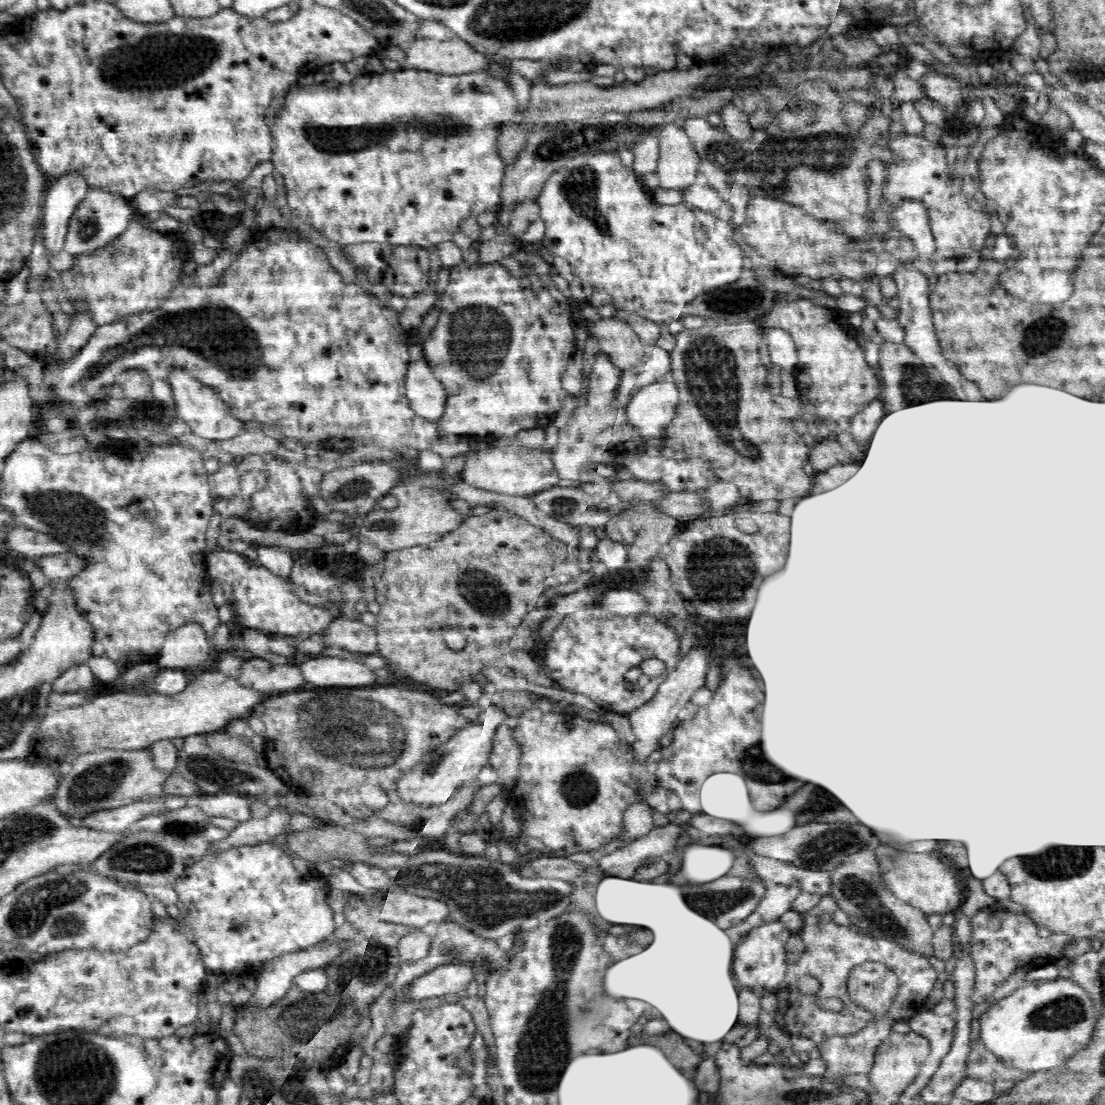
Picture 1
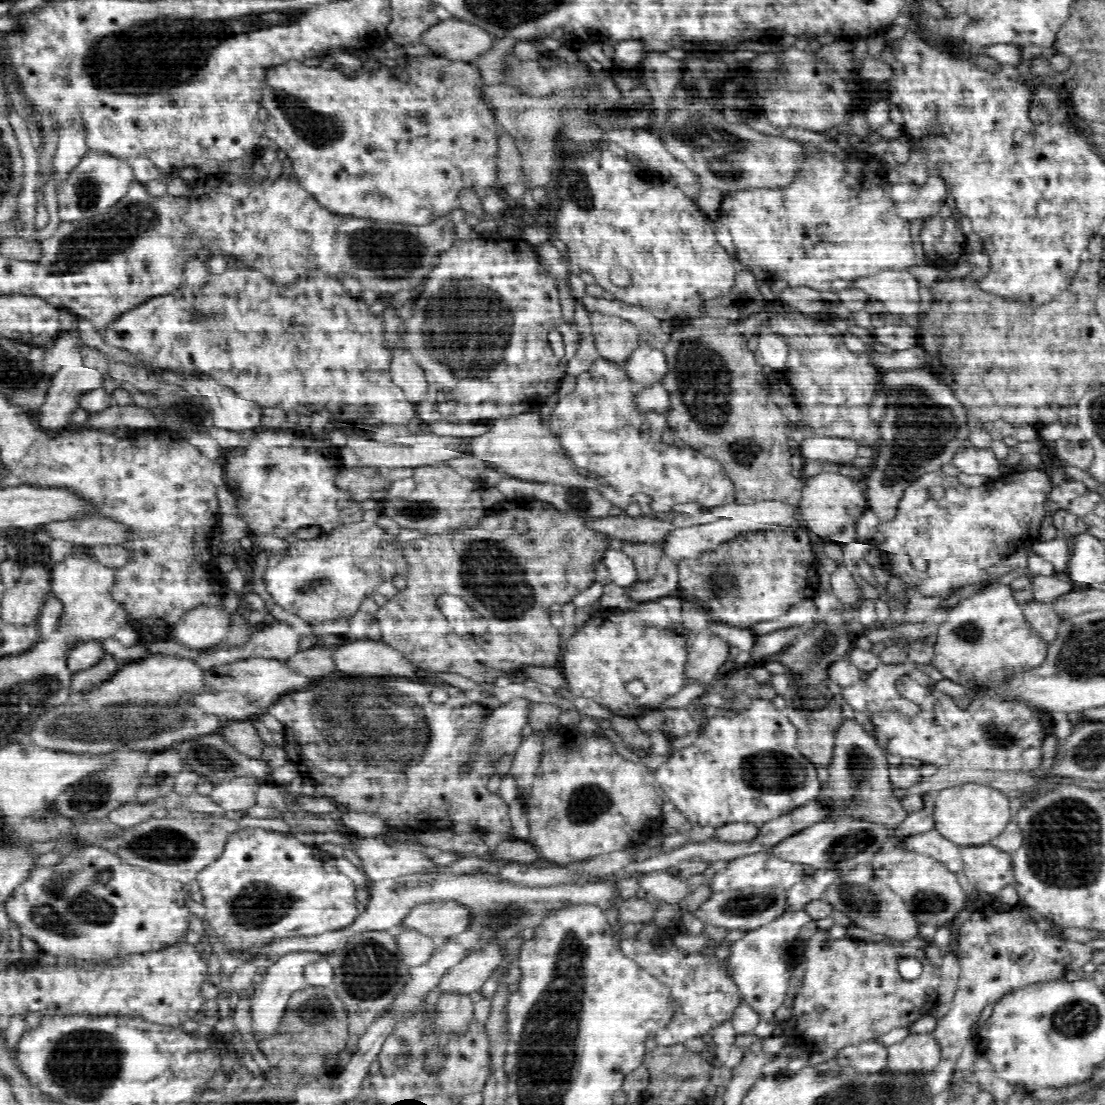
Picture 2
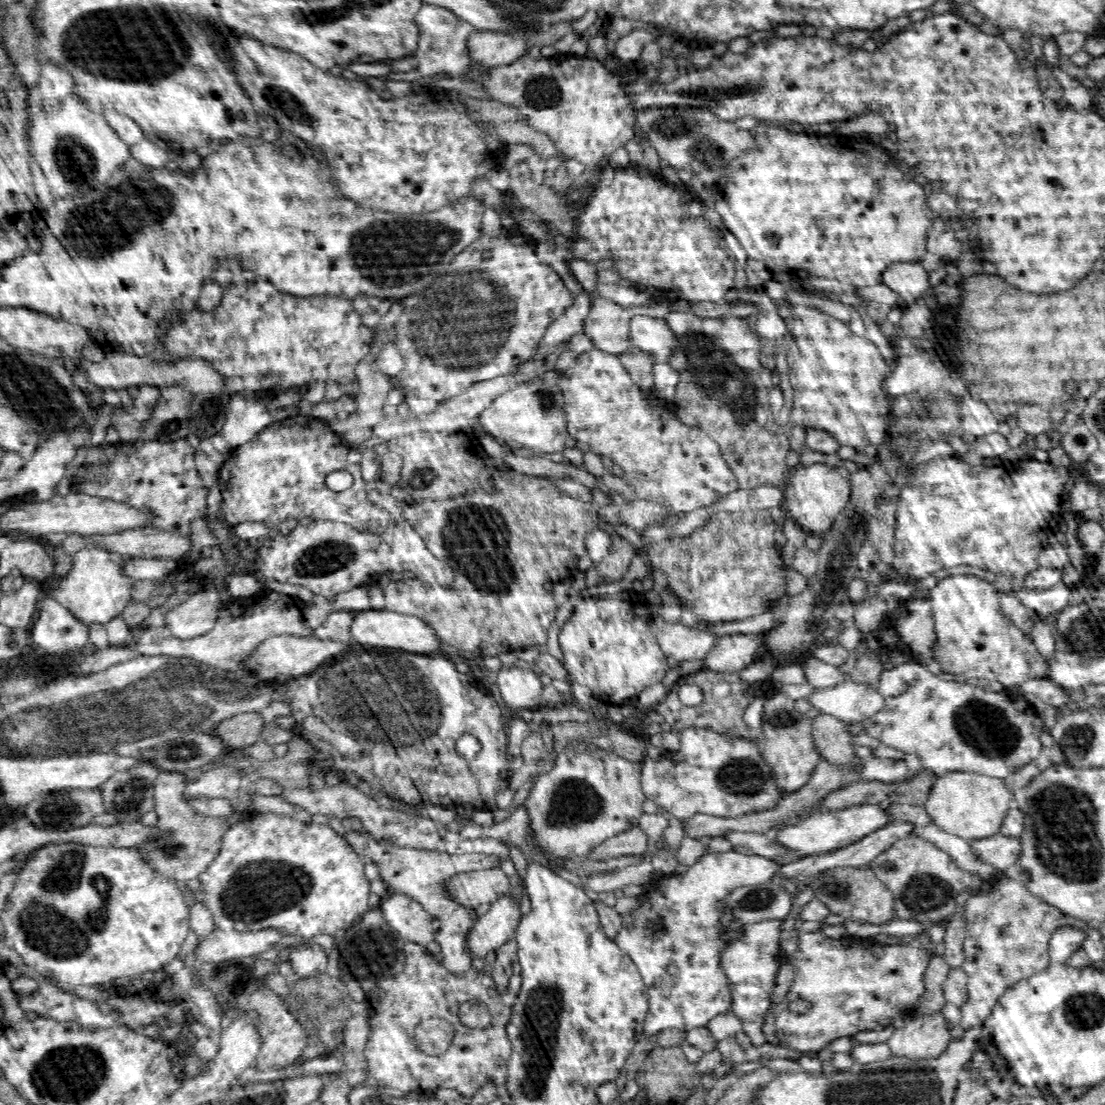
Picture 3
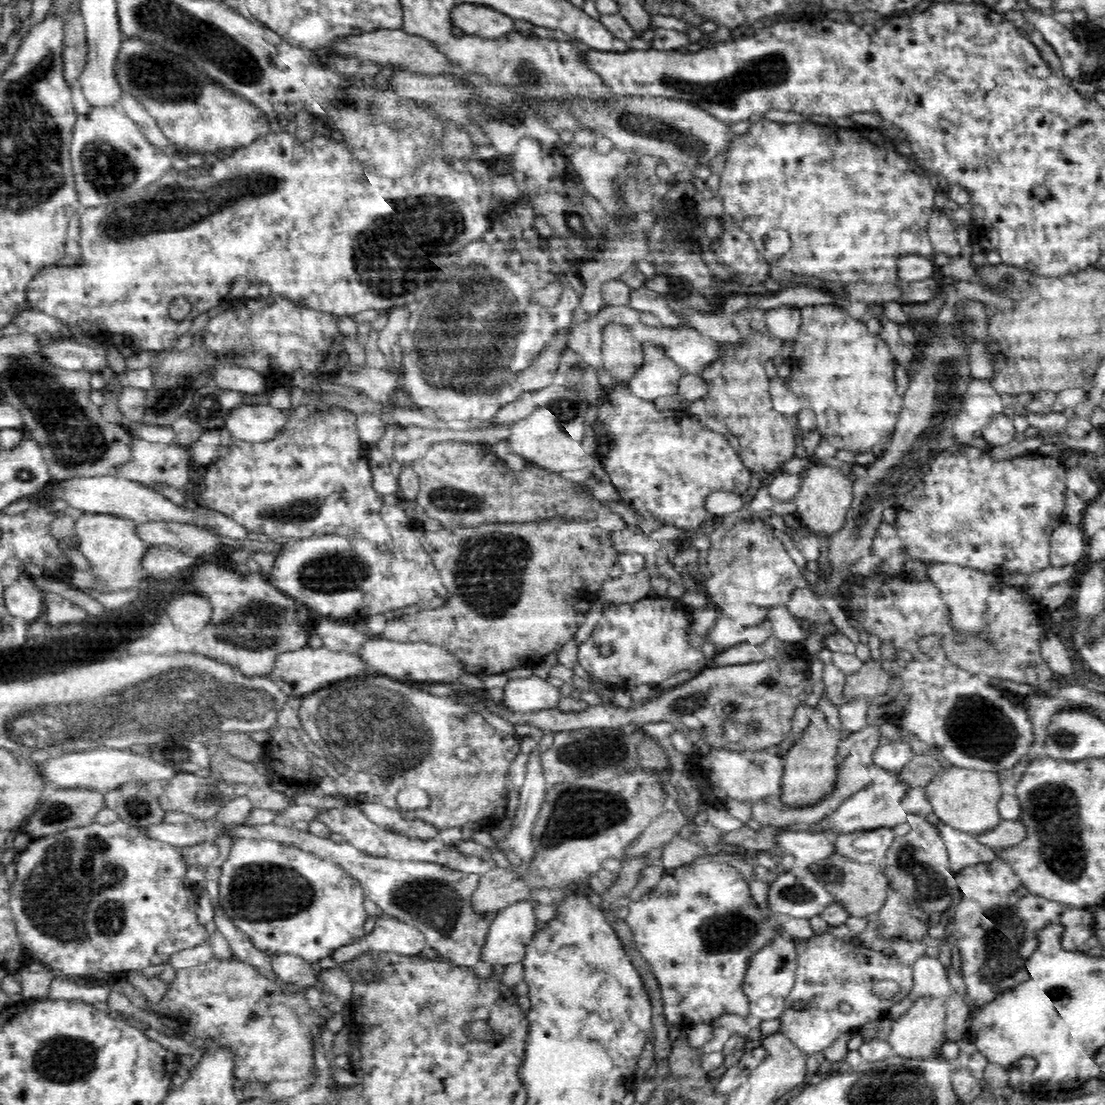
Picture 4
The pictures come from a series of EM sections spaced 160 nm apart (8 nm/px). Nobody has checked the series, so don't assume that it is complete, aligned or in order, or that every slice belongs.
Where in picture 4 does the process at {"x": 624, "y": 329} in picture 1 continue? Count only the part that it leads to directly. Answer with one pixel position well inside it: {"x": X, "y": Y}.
{"x": 622, "y": 353}

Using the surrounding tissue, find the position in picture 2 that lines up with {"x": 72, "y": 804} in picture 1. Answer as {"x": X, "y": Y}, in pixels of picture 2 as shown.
{"x": 87, "y": 796}

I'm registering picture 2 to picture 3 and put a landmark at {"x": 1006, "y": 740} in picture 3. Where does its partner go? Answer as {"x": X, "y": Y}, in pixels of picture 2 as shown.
{"x": 1015, "y": 747}

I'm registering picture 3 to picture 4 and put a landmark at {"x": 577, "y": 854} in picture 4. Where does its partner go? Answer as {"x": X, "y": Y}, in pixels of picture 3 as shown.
{"x": 570, "y": 842}

